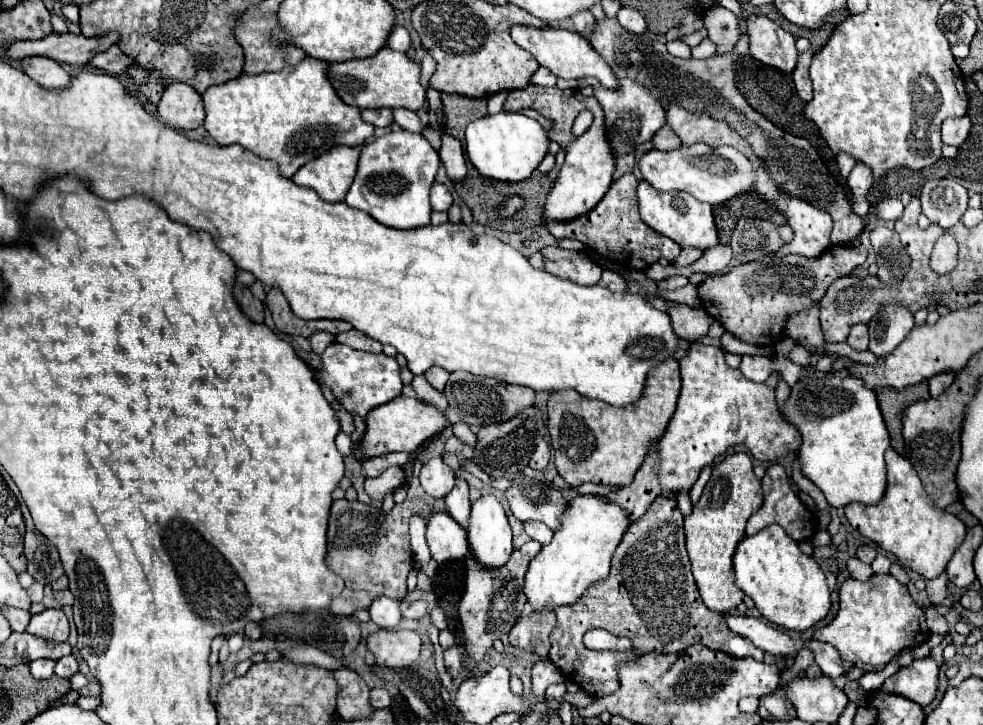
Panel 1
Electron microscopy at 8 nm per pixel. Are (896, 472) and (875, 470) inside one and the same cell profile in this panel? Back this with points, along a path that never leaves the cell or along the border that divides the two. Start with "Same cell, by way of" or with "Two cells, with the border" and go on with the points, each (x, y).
Two cells, with the border (845, 508), (849, 503), (854, 502), (863, 503), (863, 505), (875, 505), (875, 503), (878, 503), (883, 498), (887, 486), (884, 454), (890, 446)

